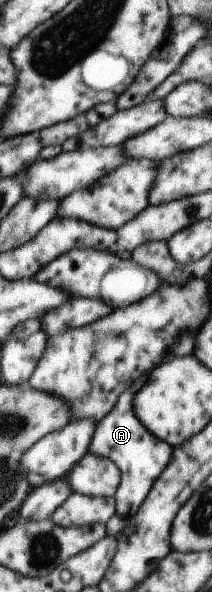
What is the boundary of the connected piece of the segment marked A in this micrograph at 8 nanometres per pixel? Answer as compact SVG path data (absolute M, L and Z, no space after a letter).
M145 373L138 380L134 380L132 386L119 396L114 409L108 411L106 416L96 422L95 434L91 440L91 446L88 447L88 453L106 457L119 467L119 471L122 473L121 482L112 497L115 500L115 515L126 521L139 510L140 504L148 496L152 484L170 462L172 454L172 446L167 441L158 440L153 434L150 434L135 416L135 406L133 405L135 396L146 382L146 378L148 376Z

